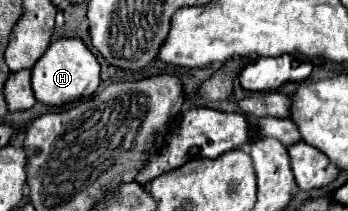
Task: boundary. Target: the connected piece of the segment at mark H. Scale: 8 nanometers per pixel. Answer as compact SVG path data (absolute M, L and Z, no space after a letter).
M59 38L31 68L31 84L35 98L47 106L61 106L83 96L91 96L99 88L99 62L81 38Z

